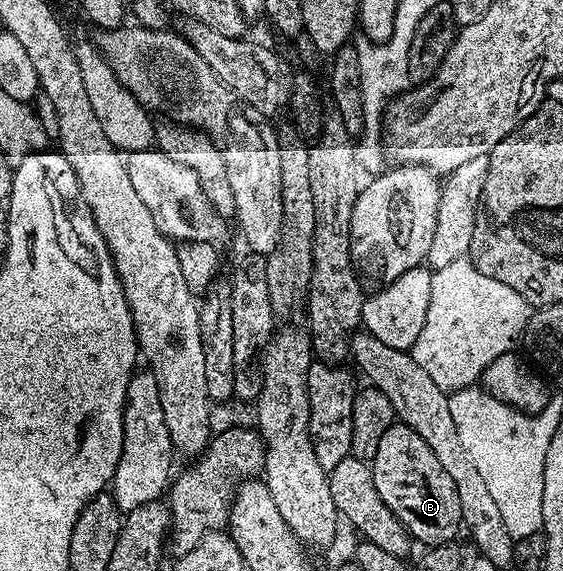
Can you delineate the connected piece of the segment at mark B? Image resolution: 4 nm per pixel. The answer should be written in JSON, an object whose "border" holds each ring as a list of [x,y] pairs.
{"border":[[[396,423],[384,431],[372,468],[380,499],[384,499],[388,511],[404,523],[415,542],[423,541],[423,546],[433,547],[451,544],[457,538],[454,536],[463,528],[463,523],[456,483],[452,483],[452,475],[440,467],[440,459],[432,455],[432,447],[428,447],[412,427]]]}

